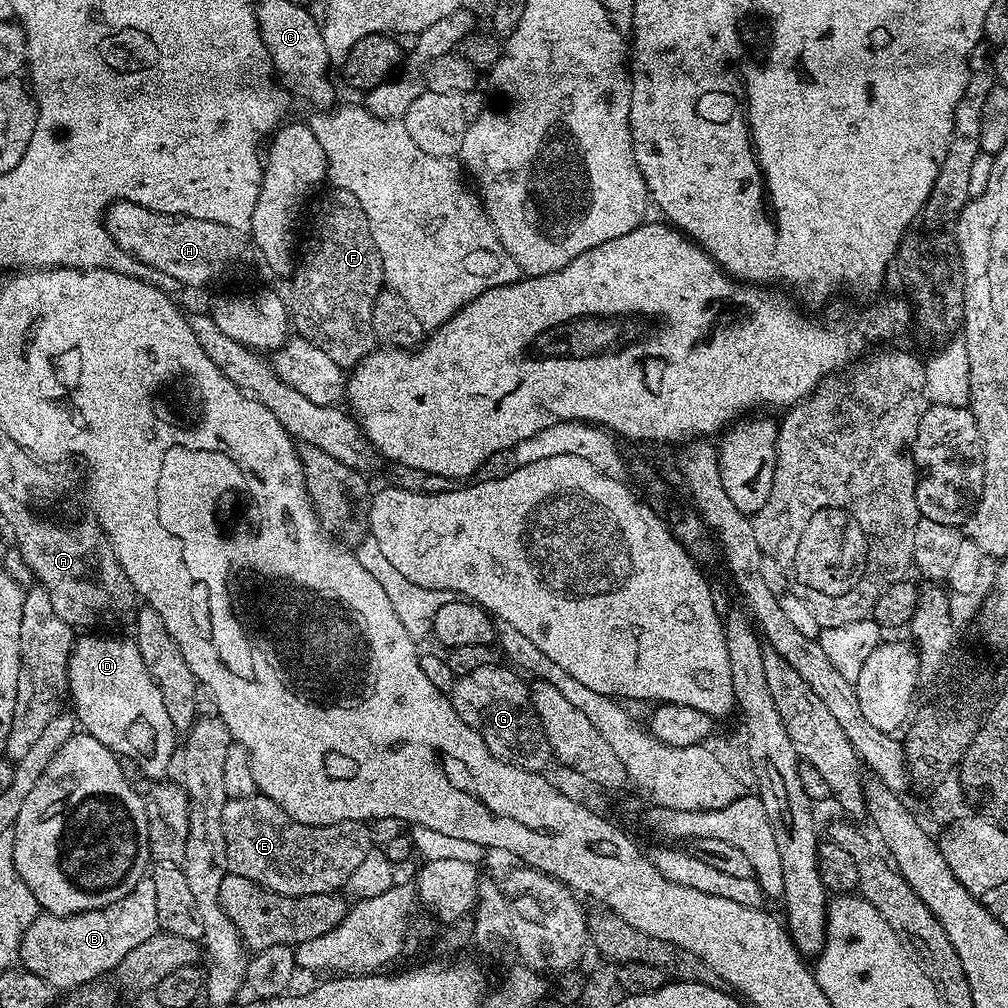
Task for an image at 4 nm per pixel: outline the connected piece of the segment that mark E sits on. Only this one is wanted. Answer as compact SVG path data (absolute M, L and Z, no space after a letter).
M259 794L228 799L222 810L229 873L250 878L250 882L283 896L313 896L343 889L350 874L374 847L368 828L362 820L347 820L325 828L299 824L270 798Z

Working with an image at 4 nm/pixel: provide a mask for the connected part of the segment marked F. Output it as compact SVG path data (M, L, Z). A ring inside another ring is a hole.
M337 187L330 190L314 214L302 258L299 257L293 271L288 305L297 335L325 350L334 362L348 370L375 349L374 302L385 279L362 204L350 190Z

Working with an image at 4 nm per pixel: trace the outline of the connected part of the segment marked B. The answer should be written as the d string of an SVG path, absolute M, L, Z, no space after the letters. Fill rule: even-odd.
M142 879L126 898L105 908L79 912L73 916L38 914L20 939L19 963L42 978L55 990L77 988L91 980L107 977L146 938L158 930L158 910L154 882Z

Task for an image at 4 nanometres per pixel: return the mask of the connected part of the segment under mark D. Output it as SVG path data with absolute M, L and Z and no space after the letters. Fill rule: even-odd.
M80 634L75 637L72 653L68 659L67 695L70 700L72 696L71 711L79 727L94 738L98 738L102 746L106 746L125 761L133 760L146 775L152 776L148 778L163 777L160 775L171 766L172 755L175 752L177 755L178 733L171 724L160 688L148 672L135 639L123 640L120 636L100 635L104 634Z

